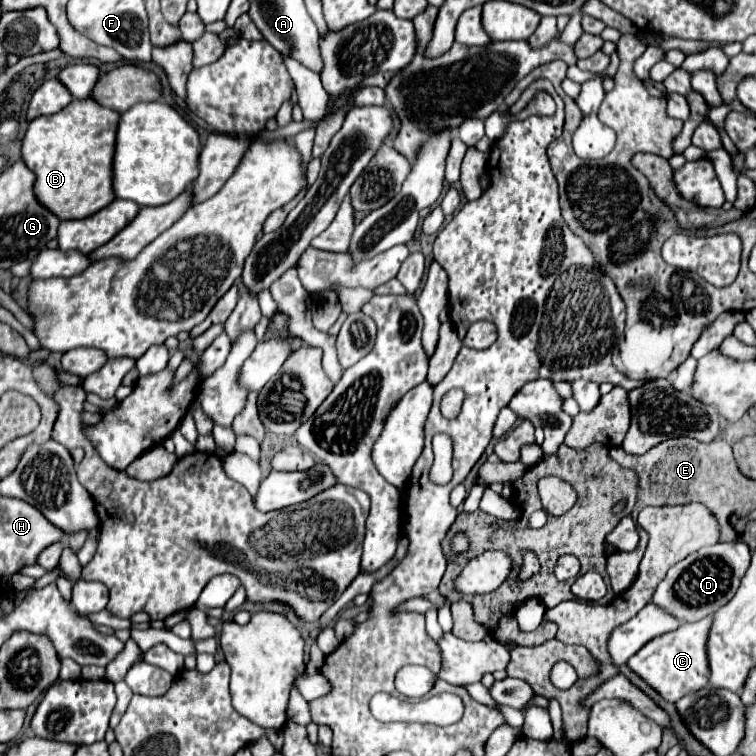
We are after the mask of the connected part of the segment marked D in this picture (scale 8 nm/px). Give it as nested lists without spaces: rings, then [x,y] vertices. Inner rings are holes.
[[[741,541],[715,543],[711,547],[703,547],[667,571],[665,579],[657,585],[651,601],[663,611],[677,615],[679,621],[685,623],[701,621],[703,617],[713,615],[717,609],[721,609],[725,603],[731,601],[749,563],[751,551]]]

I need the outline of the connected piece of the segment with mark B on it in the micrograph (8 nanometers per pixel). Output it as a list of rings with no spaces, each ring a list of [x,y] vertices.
[[[81,99],[57,115],[45,115],[29,123],[21,141],[21,157],[27,169],[35,173],[33,195],[61,221],[89,217],[115,199],[111,169],[117,119],[119,113],[101,107],[93,99]]]

